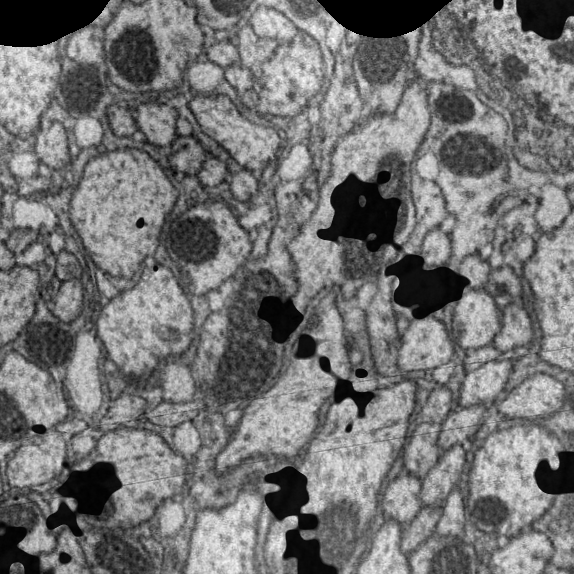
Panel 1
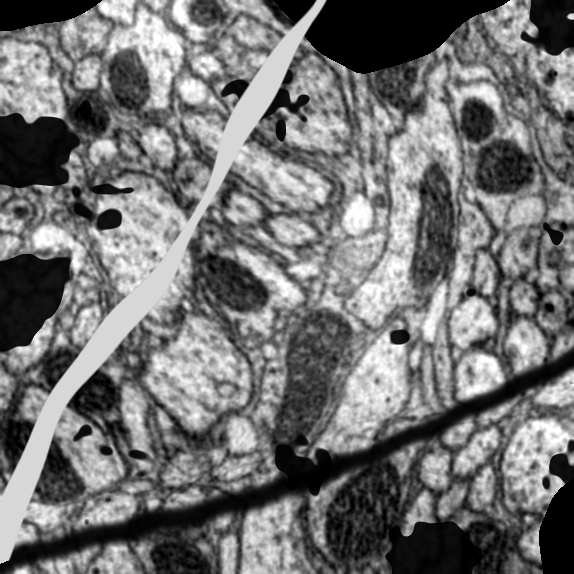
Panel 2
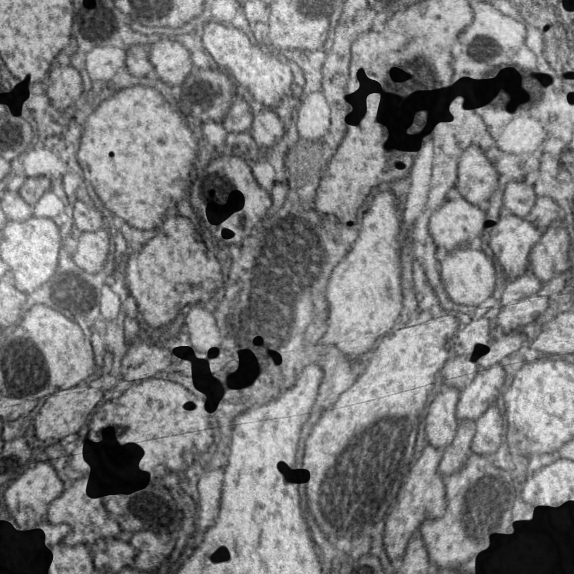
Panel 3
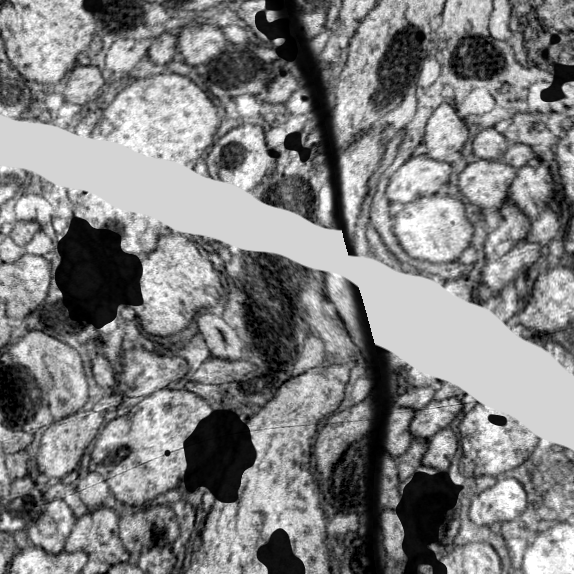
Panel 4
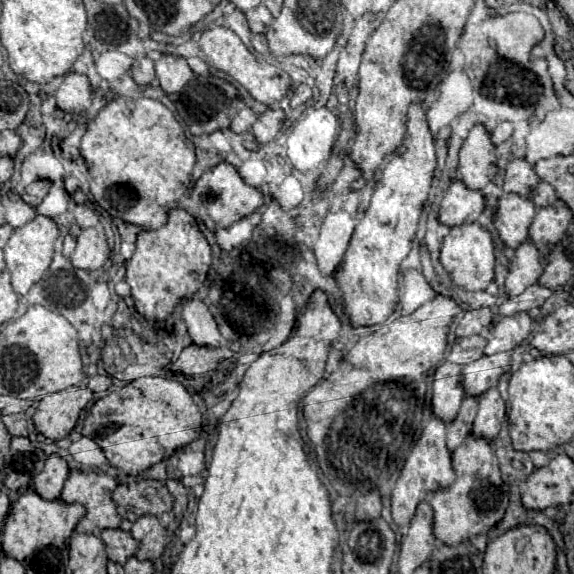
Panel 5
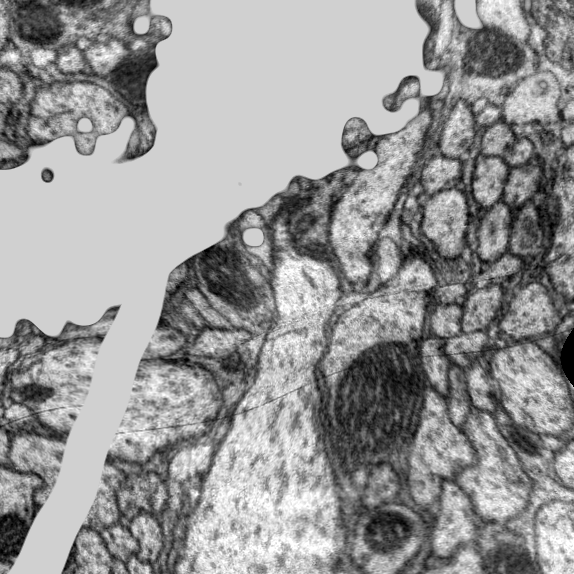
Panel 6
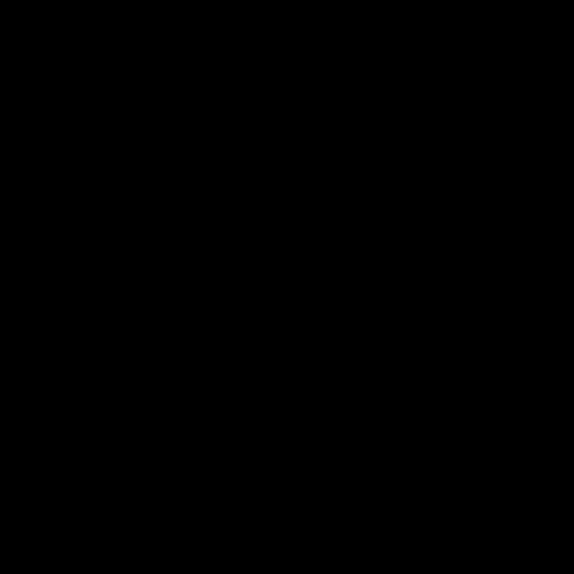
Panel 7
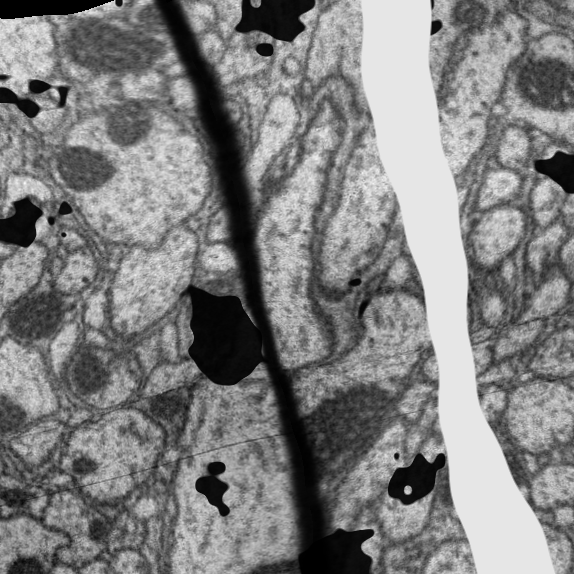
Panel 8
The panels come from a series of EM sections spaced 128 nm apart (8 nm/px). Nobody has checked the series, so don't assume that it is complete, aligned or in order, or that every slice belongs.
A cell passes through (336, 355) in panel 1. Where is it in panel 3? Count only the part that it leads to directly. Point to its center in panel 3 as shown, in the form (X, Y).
(366, 293)

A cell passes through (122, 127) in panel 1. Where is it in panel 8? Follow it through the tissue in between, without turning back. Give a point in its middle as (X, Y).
(142, 84)

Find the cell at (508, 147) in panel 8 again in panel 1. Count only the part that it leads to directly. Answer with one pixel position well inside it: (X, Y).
(436, 249)

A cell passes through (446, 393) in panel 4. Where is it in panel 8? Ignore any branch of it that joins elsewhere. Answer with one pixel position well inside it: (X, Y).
(517, 340)

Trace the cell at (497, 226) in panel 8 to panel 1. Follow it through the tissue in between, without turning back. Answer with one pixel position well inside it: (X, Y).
(426, 345)

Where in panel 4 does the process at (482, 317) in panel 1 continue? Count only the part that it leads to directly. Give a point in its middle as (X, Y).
(487, 179)

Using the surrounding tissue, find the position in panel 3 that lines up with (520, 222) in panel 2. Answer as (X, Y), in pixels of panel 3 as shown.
(517, 140)

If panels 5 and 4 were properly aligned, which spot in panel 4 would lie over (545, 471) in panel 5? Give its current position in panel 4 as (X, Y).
(492, 488)

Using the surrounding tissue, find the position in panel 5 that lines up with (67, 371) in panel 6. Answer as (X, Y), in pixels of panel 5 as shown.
(133, 409)

